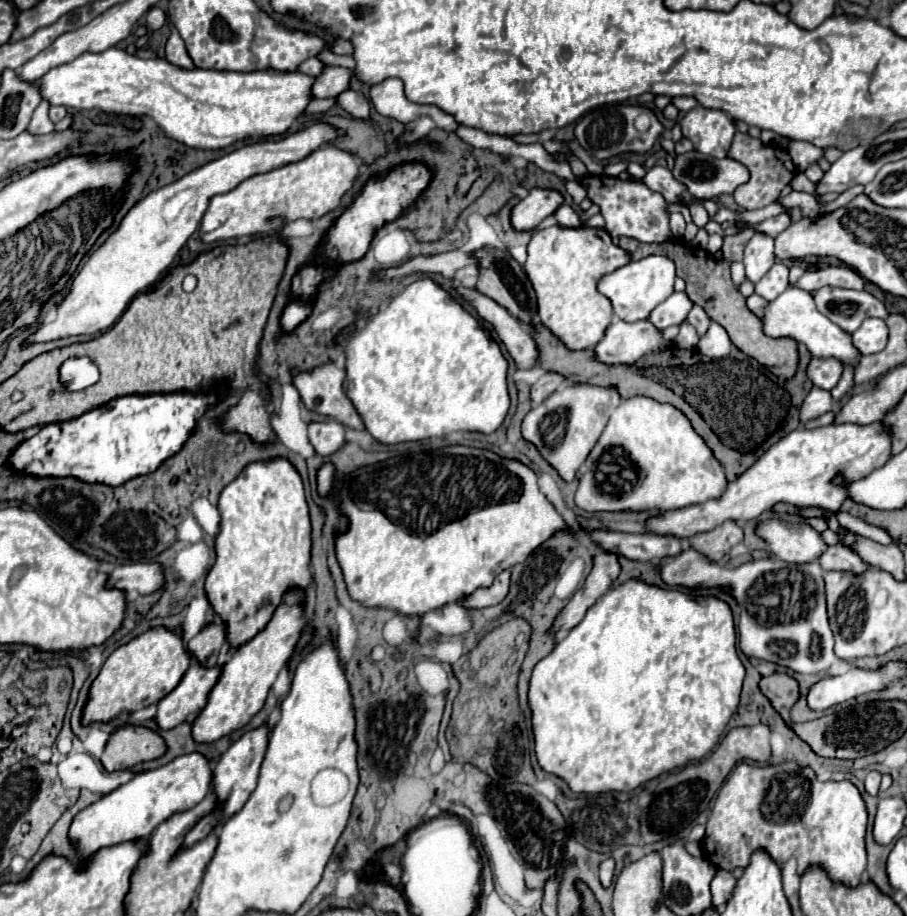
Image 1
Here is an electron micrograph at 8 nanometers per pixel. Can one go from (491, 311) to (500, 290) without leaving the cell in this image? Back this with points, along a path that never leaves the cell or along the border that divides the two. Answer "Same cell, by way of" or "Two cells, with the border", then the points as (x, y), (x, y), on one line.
Two cells, with the border (476, 288), (480, 293), (487, 295), (490, 299), (496, 301), (498, 305), (507, 309), (510, 315), (516, 317), (520, 323), (523, 323), (532, 331)

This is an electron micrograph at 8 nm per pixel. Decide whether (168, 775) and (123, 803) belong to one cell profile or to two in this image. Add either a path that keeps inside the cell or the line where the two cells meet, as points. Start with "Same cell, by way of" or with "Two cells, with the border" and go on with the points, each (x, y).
Same cell, by way of (140, 789)

